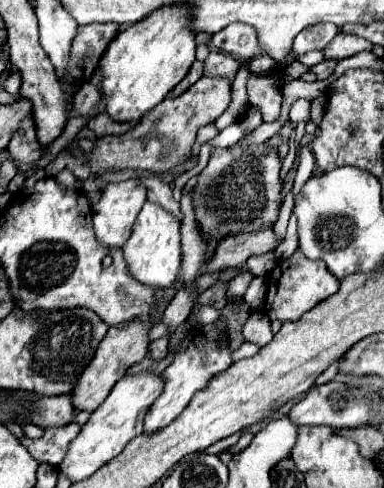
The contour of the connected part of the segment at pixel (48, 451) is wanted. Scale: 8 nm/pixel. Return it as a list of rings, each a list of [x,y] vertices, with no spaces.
[[[69,423],[59,429],[45,429],[45,435],[41,439],[23,437],[21,443],[27,447],[27,451],[31,449],[33,459],[37,459],[39,463],[49,463],[57,467],[67,455],[69,445],[79,435],[79,431],[81,431],[79,423]]]

